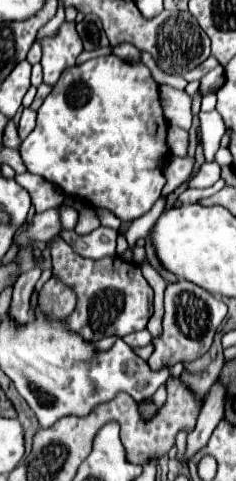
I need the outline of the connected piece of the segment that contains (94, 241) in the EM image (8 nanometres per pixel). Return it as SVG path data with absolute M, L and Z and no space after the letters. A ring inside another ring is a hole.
M97 227L89 235L77 235L75 231L61 229L61 237L79 253L81 257L89 259L101 259L107 255L115 255L115 241L117 241L117 231L109 227Z

